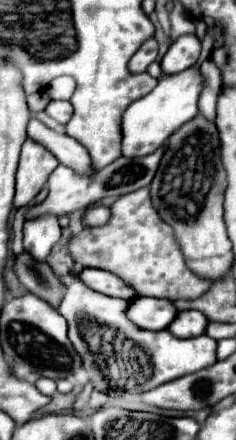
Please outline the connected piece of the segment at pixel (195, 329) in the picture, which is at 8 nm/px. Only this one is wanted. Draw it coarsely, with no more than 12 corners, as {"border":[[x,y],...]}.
{"border":[[181,311],[169,325],[179,337],[199,337],[209,319],[201,311]]}

